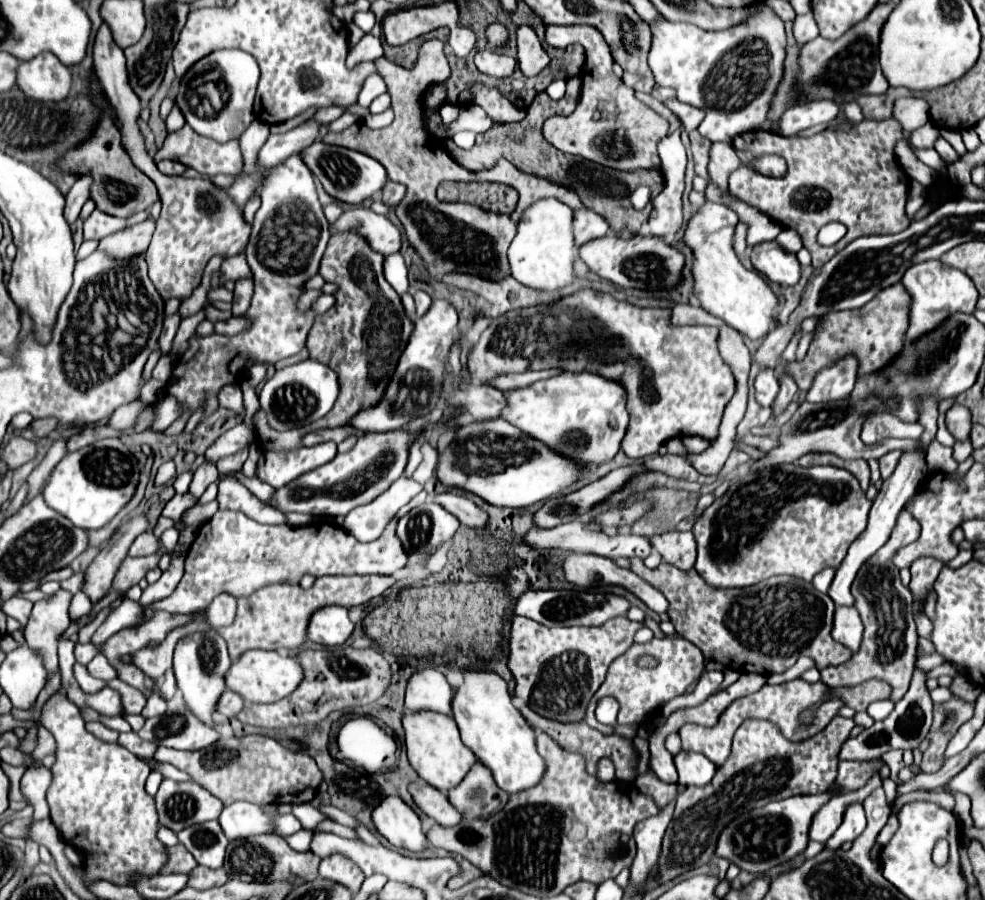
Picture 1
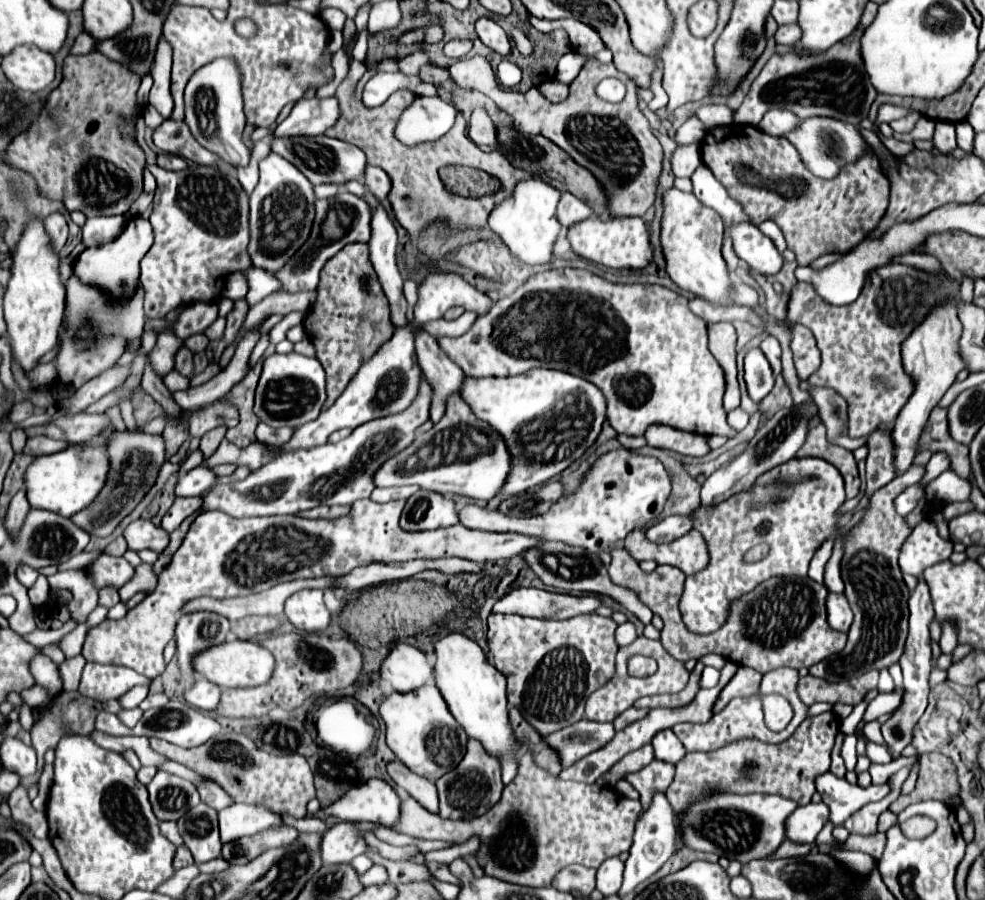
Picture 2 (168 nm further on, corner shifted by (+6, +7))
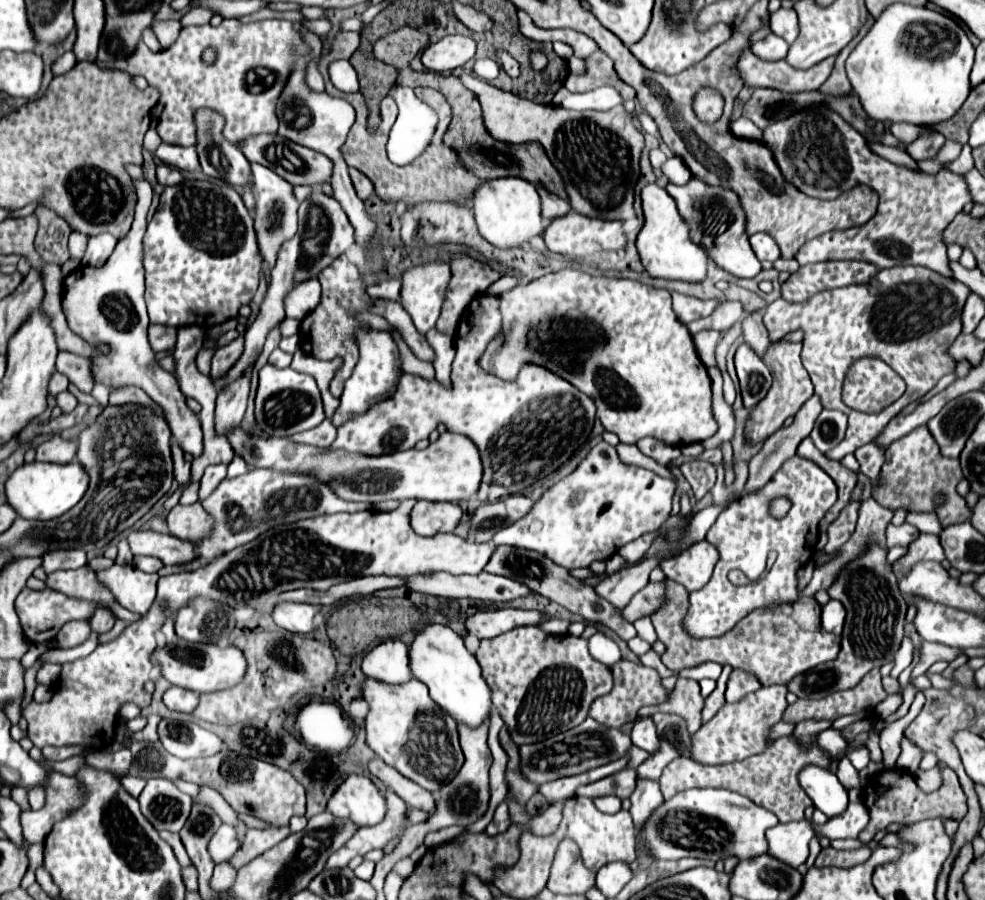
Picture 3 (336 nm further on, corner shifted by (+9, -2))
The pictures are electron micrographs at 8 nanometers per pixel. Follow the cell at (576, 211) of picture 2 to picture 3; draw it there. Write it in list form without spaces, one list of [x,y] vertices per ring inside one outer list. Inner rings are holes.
[[[538,186],[538,194],[540,194],[540,200],[542,200],[542,218],[546,222],[550,222],[552,218],[558,218],[558,216],[564,216],[564,214],[570,212],[568,202],[558,198],[556,194],[544,190],[544,186]]]

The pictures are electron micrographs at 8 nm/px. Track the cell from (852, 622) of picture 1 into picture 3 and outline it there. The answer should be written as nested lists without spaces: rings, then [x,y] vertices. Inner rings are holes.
[[[830,600],[826,606],[822,606],[822,626],[824,626],[824,630],[828,630],[832,634],[842,634],[844,618],[846,618],[846,610],[844,610],[840,600]]]

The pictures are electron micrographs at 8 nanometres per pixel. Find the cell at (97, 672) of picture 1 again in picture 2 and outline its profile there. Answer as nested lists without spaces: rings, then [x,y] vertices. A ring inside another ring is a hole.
[[[89,661],[85,664],[78,691],[100,702],[117,699],[135,685],[149,685],[151,681],[129,667],[101,665]]]

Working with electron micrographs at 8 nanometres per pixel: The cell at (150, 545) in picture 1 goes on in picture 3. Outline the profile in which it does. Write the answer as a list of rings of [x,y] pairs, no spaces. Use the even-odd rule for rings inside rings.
[[[138,530],[128,534],[128,544],[132,554],[144,554],[160,558],[164,564],[186,564],[196,558],[196,546],[184,542],[172,534],[160,534],[152,530]]]

